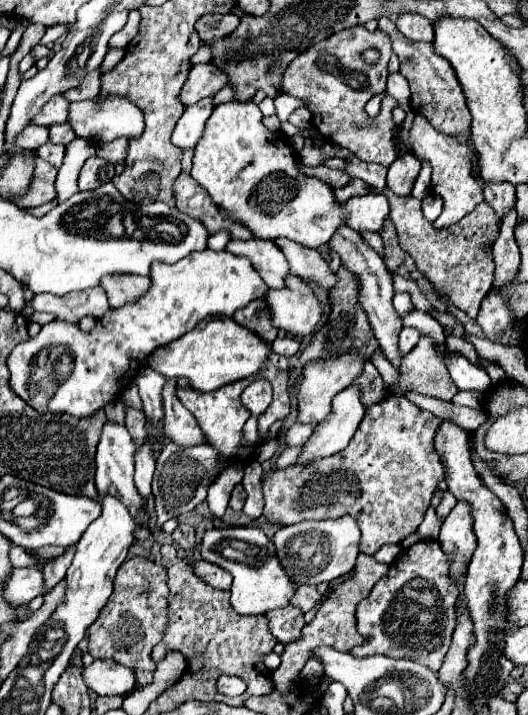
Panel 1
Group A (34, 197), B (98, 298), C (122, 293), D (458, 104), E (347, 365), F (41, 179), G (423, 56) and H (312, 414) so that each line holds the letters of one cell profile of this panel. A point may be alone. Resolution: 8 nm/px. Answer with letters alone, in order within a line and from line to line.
A F
B
C
D G
E H

